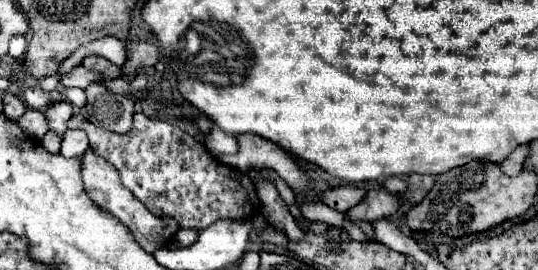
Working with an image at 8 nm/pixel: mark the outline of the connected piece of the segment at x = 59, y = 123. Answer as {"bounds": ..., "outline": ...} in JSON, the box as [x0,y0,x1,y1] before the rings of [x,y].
{"bounds":[47,102,73,135],"outline":[[[58,102],[47,109],[49,129],[63,135],[68,130],[67,122],[73,115],[72,105],[68,102]]]}

